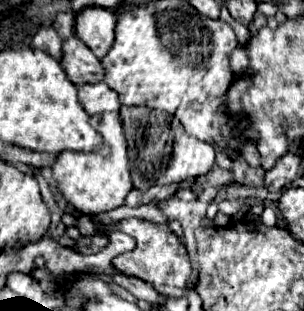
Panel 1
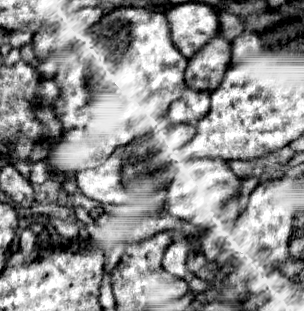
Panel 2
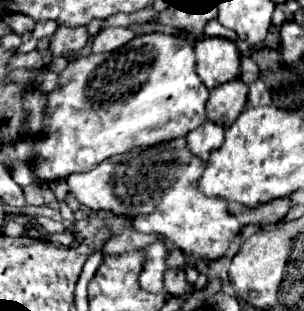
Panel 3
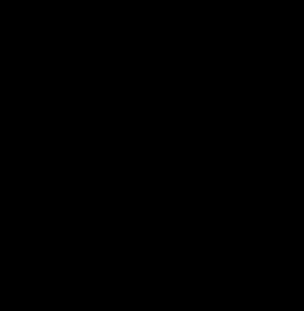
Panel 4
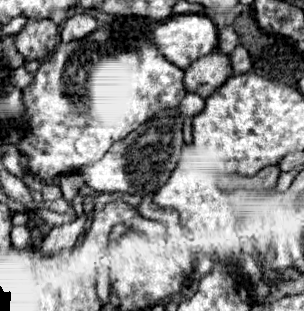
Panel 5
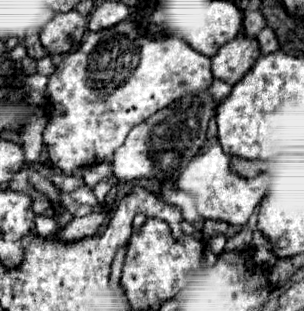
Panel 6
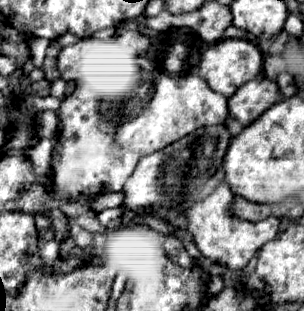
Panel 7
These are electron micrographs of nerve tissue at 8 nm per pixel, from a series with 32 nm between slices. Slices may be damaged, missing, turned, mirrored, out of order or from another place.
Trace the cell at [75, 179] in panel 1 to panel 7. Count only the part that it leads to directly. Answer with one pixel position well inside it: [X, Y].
[230, 240]

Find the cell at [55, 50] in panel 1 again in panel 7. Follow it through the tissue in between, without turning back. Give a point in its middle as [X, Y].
[287, 88]

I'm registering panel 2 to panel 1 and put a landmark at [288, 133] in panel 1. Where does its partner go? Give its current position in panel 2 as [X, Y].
[6, 150]

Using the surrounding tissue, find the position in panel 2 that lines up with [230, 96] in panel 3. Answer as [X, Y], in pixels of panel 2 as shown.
[213, 58]

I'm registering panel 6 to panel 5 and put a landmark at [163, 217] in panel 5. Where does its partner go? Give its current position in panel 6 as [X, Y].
[182, 202]

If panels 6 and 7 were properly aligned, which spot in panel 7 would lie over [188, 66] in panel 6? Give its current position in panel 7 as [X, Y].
[203, 103]

